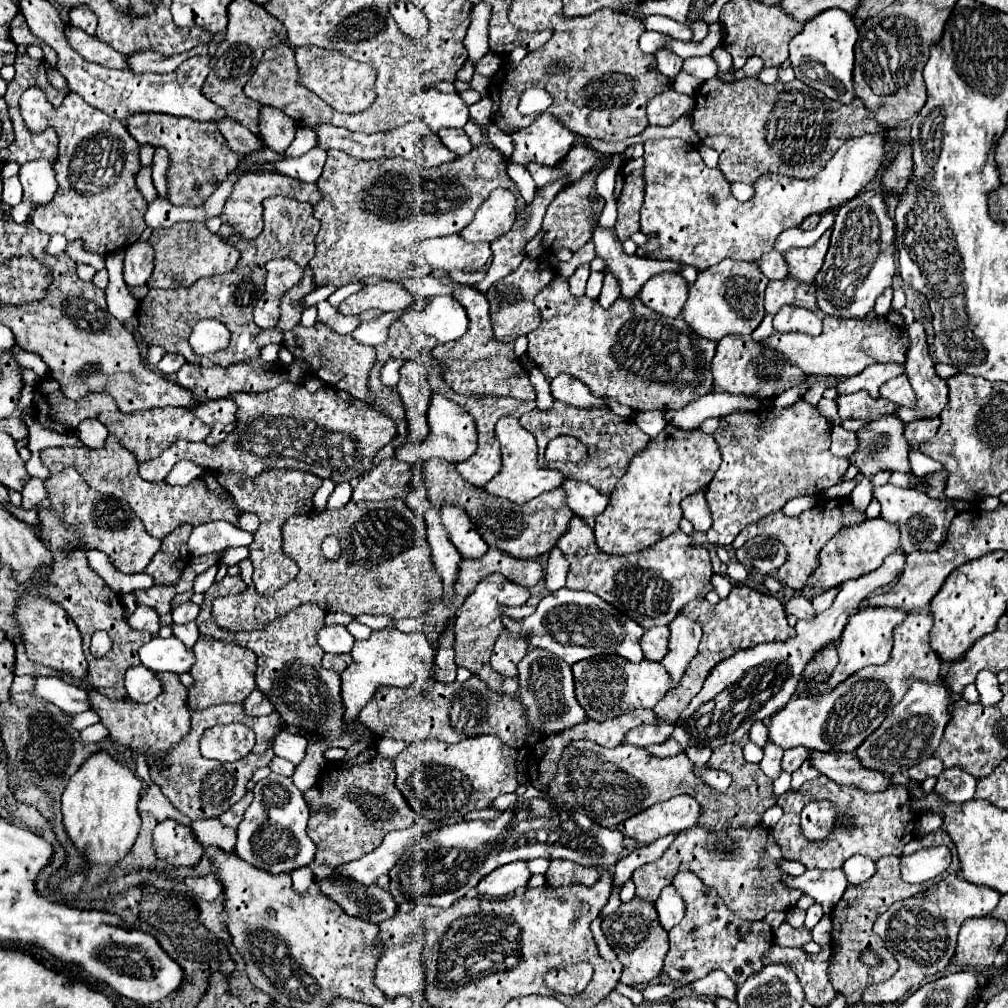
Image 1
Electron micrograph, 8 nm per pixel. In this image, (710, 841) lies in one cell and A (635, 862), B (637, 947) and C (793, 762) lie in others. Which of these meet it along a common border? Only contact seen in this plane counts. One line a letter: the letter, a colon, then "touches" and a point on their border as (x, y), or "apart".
A: touches (656, 859)
B: touches (644, 900)
C: apart

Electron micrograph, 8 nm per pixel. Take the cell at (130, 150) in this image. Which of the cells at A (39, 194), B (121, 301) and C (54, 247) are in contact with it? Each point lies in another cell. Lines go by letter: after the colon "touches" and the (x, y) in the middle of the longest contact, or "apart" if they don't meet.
A: touches (54, 193)
B: touches (113, 252)
C: touches (60, 234)

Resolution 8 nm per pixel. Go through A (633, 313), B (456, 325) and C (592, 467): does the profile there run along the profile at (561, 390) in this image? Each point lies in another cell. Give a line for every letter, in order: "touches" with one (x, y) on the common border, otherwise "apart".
A: touches (581, 381)
B: apart
C: touches (578, 407)

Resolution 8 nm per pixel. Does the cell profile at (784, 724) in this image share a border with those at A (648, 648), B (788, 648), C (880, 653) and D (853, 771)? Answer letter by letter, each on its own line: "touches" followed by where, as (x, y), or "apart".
A: apart
B: touches (781, 708)
C: touches (861, 668)
D: touches (830, 751)

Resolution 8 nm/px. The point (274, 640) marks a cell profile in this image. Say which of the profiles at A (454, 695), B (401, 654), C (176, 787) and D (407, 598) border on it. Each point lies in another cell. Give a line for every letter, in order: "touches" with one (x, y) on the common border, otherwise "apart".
A: touches (362, 722)
B: touches (343, 702)
C: touches (279, 717)
D: touches (254, 629)

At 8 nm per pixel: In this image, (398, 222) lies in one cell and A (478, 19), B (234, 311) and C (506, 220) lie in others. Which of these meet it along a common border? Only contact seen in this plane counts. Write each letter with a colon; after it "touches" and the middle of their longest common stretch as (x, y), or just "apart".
A: apart
B: touches (314, 245)
C: touches (483, 201)

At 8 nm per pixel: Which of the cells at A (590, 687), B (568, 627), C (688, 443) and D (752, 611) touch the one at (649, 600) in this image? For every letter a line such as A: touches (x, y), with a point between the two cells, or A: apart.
A: apart
B: touches (609, 603)
C: touches (628, 553)
D: touches (688, 603)

